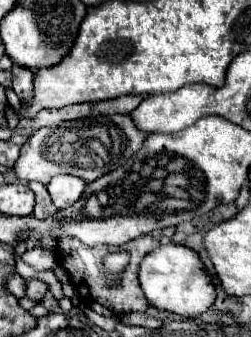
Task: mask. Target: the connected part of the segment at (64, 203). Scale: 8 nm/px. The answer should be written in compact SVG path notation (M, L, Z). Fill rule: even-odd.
M59 174L47 184L47 190L53 198L53 204L59 210L63 210L79 200L79 196L85 190L85 182L75 178L75 176L69 176L69 174Z

